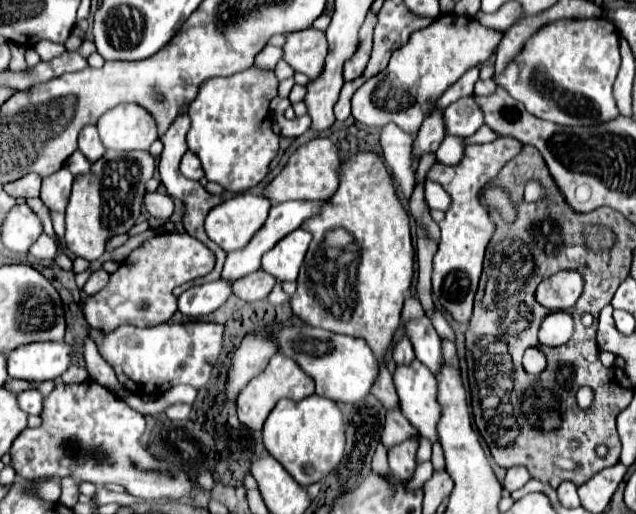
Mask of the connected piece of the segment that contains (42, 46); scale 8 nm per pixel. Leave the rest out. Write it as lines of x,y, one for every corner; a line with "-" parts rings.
39,40
39,42
33,46
33,50
41,56
41,60
47,60
49,54
53,54
53,56
63,54
63,52
65,52
65,46
59,44
59,42
51,42
51,40

